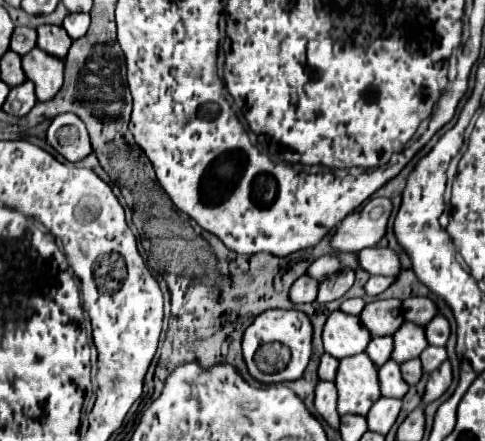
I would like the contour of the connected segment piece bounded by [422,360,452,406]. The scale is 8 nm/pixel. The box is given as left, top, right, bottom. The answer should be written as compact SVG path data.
M446 360L438 370L434 370L430 374L428 384L426 384L426 392L422 396L422 406L428 406L430 402L438 400L448 390L450 384L452 384L452 368L450 368L450 362Z

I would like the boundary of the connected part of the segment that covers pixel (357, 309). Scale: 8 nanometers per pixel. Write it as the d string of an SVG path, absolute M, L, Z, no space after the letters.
M350 298L350 300L342 302L340 310L344 310L346 314L360 314L364 306L366 306L366 302L362 298Z

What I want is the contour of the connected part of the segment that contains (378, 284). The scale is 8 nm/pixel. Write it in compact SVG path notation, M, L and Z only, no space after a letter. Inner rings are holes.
M370 276L370 280L366 282L364 290L366 290L368 296L378 296L378 294L382 294L392 282L394 282L394 278L386 278L386 276Z

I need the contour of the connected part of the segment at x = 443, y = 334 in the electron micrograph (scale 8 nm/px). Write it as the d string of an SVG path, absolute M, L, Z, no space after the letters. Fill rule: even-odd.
M440 314L434 316L424 330L426 330L426 340L430 346L446 346L448 336L450 336L450 324L444 316Z

